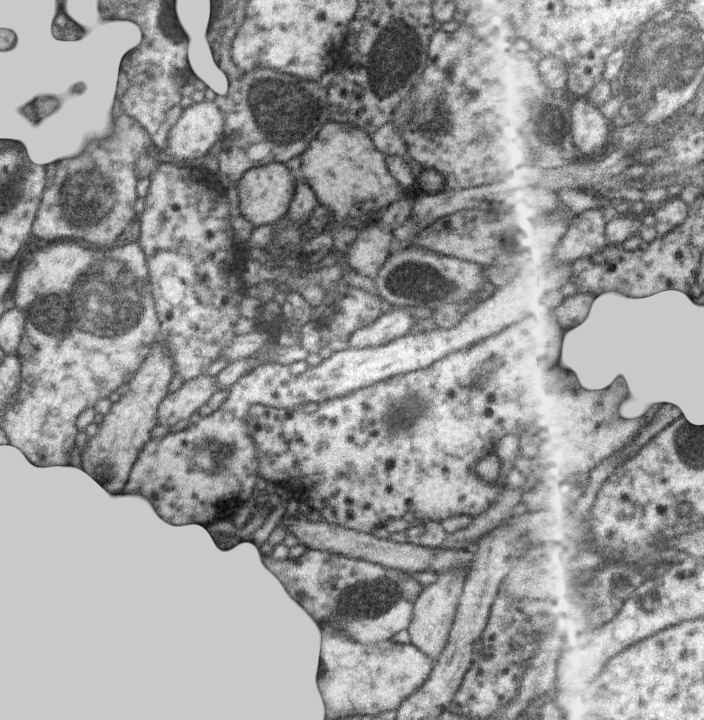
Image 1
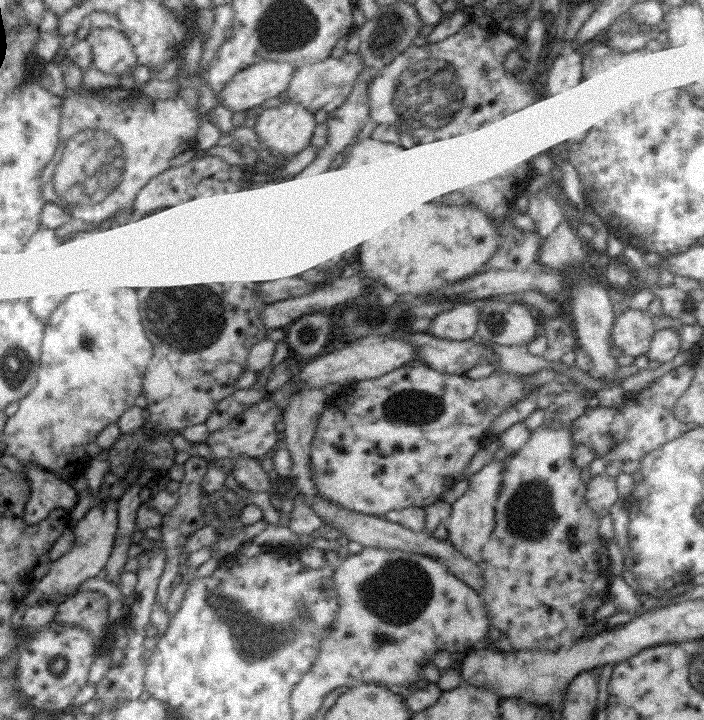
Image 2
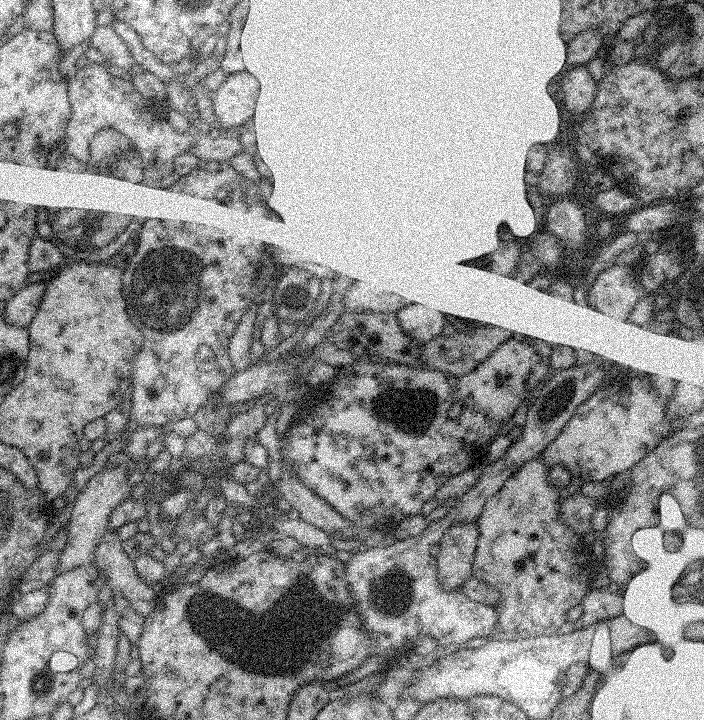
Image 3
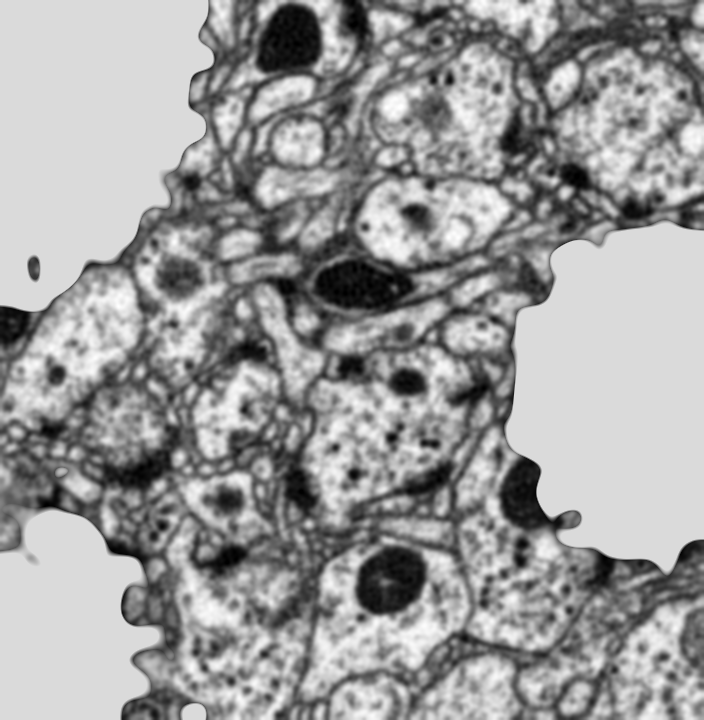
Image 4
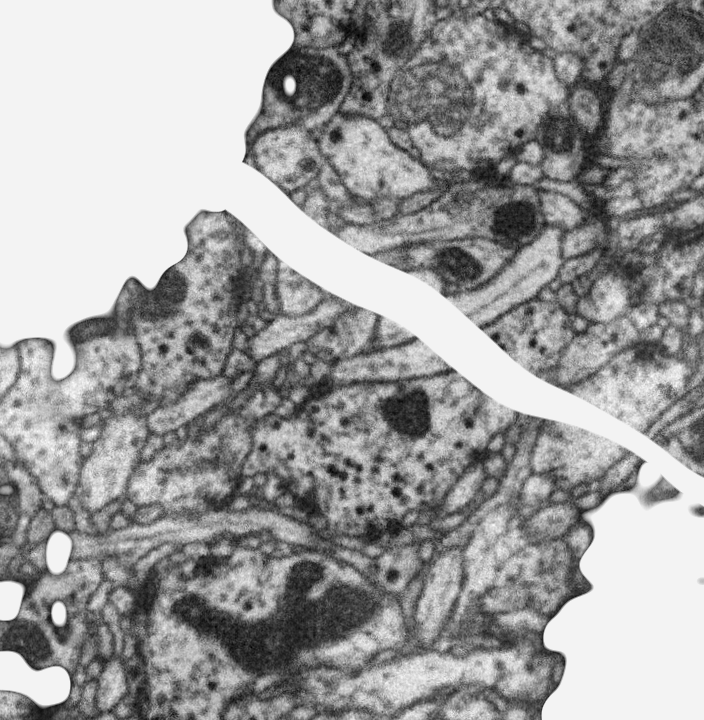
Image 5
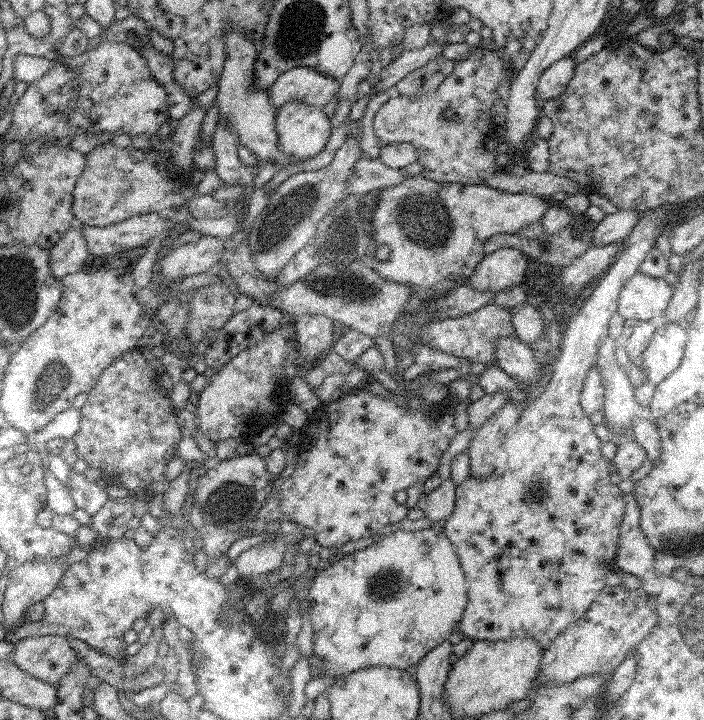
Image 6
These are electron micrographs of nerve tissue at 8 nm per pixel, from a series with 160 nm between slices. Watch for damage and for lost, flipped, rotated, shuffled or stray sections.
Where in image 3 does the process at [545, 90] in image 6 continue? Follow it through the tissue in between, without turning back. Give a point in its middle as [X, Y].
[579, 89]

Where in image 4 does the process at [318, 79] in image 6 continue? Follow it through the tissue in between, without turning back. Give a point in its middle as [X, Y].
[292, 90]

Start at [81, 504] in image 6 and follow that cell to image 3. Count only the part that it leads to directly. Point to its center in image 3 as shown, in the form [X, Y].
[14, 459]

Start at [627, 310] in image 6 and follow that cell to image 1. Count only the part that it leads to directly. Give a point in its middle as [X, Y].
[581, 312]

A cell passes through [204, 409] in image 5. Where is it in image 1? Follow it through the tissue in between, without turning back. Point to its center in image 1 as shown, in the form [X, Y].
[185, 401]

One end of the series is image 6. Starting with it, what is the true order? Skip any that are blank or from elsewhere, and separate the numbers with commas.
6, 4, 2, 3, 5, 1

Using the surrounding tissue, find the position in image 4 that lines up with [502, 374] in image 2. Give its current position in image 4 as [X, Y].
[495, 350]

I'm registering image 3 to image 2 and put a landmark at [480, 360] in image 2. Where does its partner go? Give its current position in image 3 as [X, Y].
[467, 357]

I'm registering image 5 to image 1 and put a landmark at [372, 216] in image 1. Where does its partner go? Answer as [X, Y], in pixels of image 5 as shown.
[381, 192]

